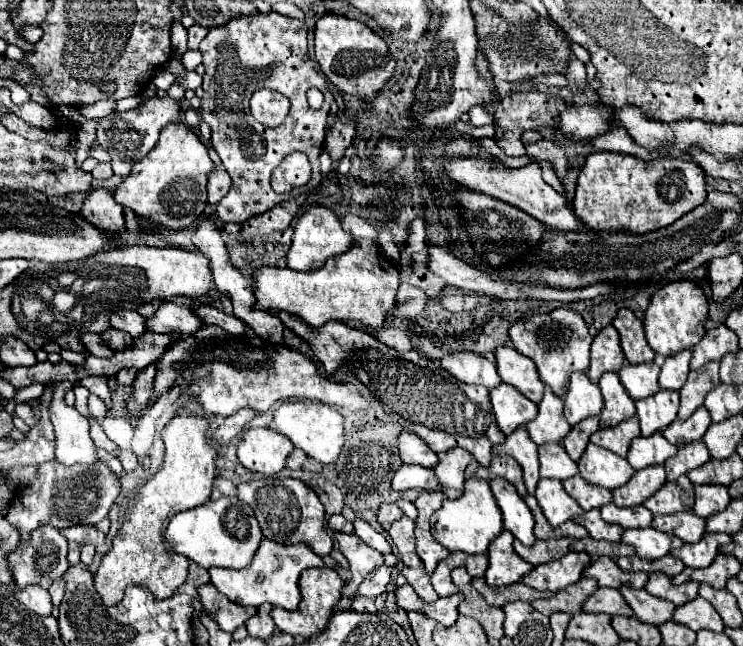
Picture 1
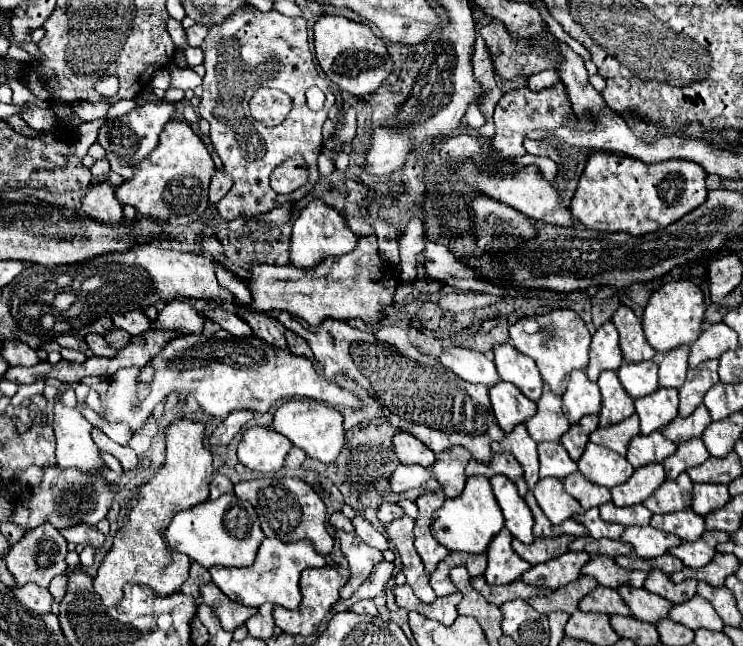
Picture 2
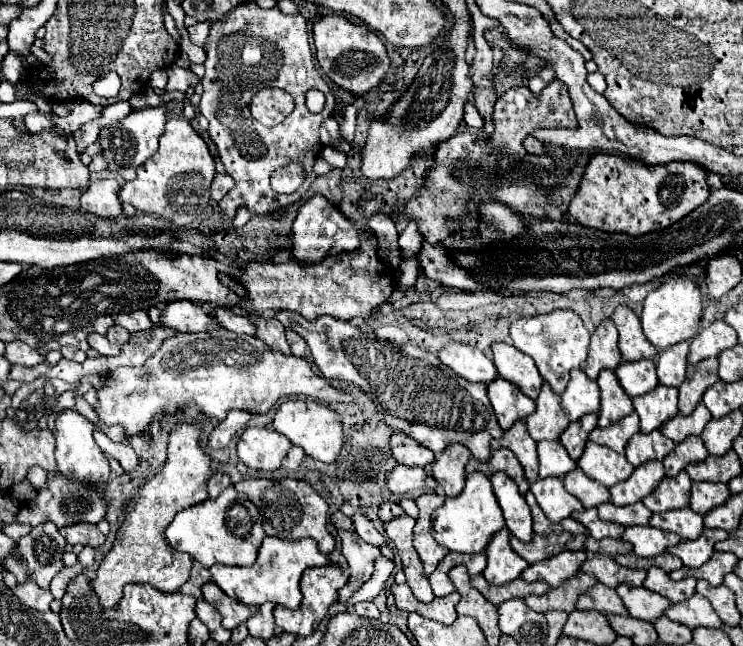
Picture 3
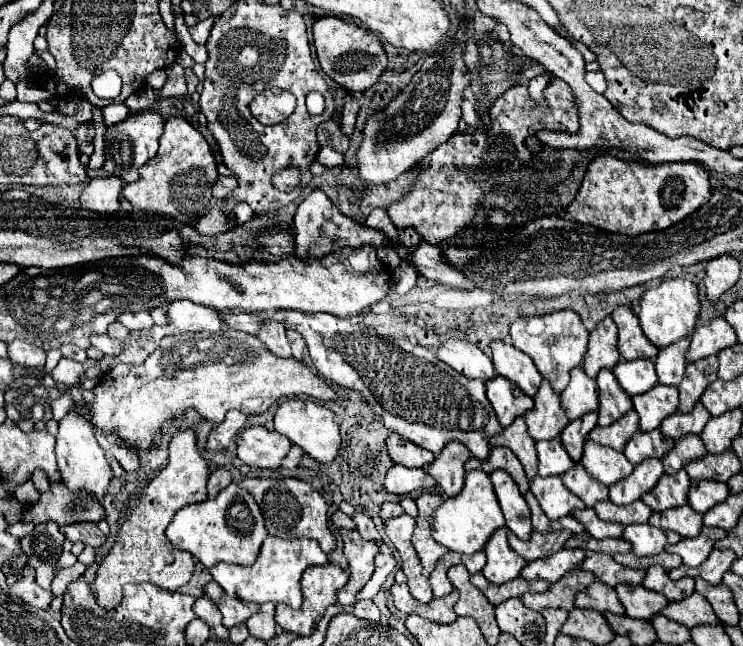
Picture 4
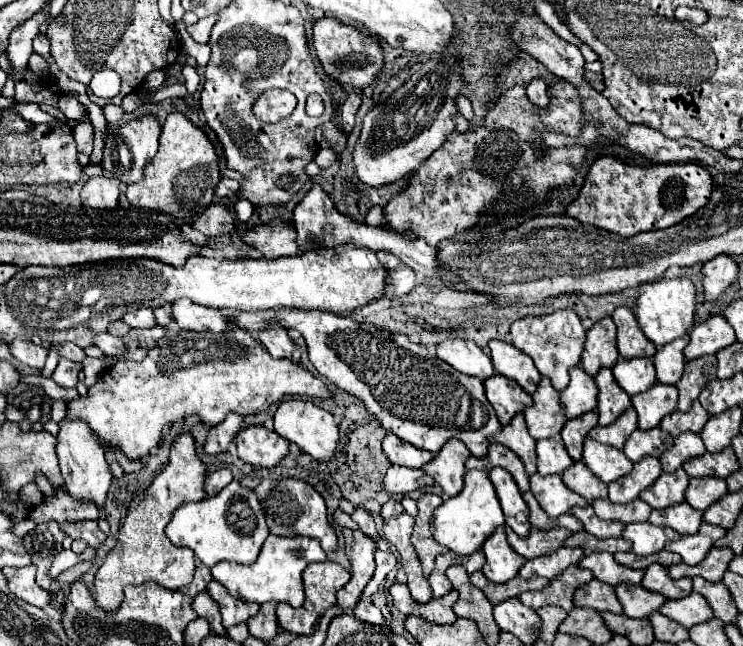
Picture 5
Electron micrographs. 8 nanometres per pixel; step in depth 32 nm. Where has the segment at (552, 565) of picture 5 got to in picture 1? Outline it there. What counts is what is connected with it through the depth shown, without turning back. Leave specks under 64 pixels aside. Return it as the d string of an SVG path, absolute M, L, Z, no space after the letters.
M570 552L566 558L558 562L548 562L546 566L536 566L526 578L522 580L526 586L536 590L558 592L582 578L582 570L592 562L592 558L584 552Z

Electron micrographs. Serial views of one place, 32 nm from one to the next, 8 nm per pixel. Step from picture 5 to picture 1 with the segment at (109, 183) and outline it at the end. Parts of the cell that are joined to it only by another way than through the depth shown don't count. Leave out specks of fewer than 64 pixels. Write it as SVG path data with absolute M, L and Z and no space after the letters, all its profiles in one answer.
M108 188L90 190L82 206L82 218L102 232L122 234L126 230L124 212L114 202L114 196Z

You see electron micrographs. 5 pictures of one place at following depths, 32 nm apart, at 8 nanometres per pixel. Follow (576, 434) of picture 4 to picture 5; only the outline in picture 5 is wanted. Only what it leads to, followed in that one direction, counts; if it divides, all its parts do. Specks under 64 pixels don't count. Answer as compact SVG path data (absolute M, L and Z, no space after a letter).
M586 412L580 418L574 418L574 420L566 422L566 426L562 430L562 440L564 440L564 446L566 446L566 450L568 450L568 454L572 456L574 462L580 460L582 442L588 436L588 432L596 426L596 422L598 422L596 412Z

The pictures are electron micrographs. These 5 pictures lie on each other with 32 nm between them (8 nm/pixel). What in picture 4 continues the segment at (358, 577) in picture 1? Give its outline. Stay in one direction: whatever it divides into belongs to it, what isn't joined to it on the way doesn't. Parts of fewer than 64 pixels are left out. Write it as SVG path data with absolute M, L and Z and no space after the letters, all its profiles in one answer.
M340 530L340 536L344 540L344 556L350 566L350 580L338 592L338 602L342 606L352 606L354 596L374 572L374 556L380 552L380 548L374 542L362 540L358 530Z

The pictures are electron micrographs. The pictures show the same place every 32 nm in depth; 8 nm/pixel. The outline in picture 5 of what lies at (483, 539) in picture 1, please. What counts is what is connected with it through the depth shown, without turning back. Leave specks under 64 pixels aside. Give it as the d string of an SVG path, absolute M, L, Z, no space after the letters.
M468 470L464 476L464 488L460 494L448 498L432 518L432 536L442 546L462 556L468 556L482 548L486 538L504 524L502 508L498 506L498 498L494 494L494 486L486 472L482 470Z

